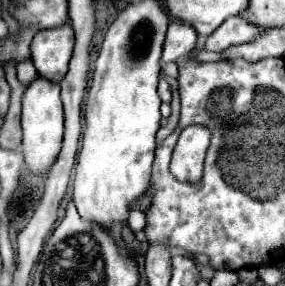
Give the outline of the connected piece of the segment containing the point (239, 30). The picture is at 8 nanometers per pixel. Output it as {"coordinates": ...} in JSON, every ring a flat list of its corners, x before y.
{"coordinates":[[228,17,228,21,224,21,220,29,216,29,216,33,212,33,206,39,206,51,226,51,232,45,254,41,256,37,262,35,264,29,266,27,252,25,242,17]]}

